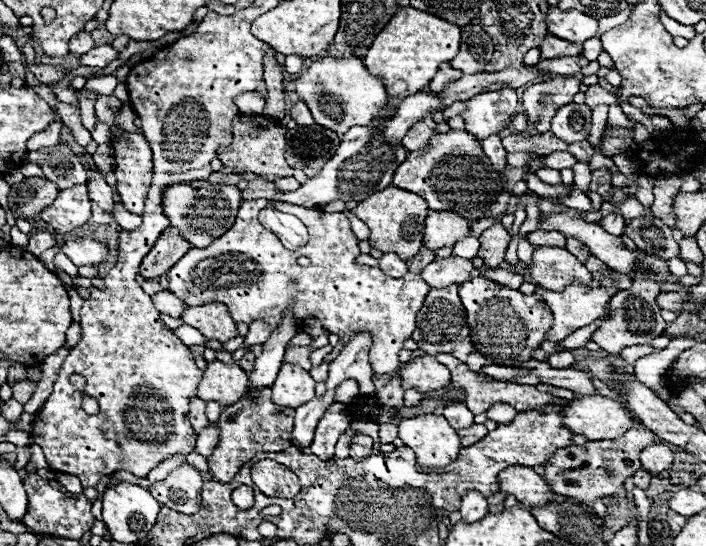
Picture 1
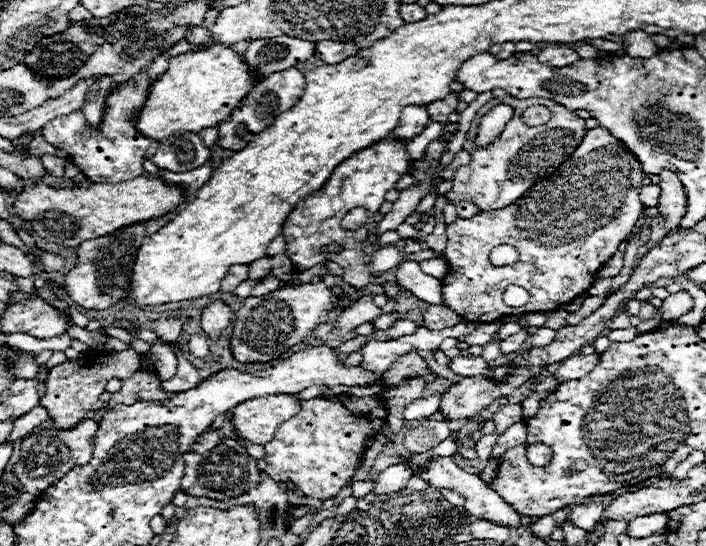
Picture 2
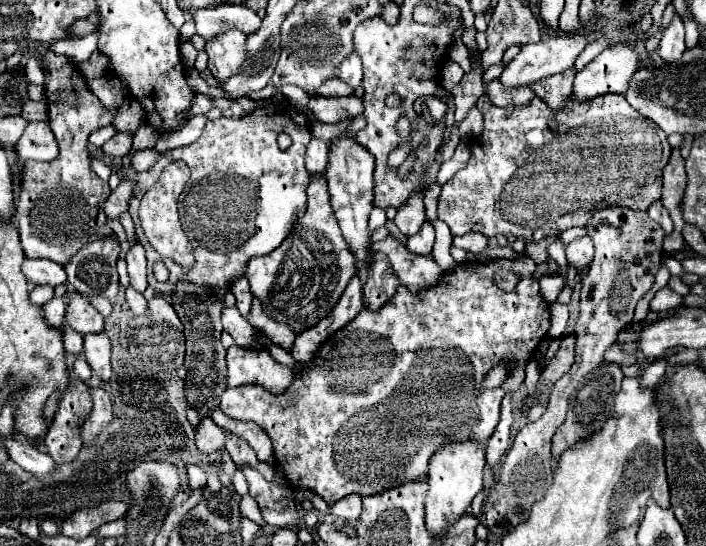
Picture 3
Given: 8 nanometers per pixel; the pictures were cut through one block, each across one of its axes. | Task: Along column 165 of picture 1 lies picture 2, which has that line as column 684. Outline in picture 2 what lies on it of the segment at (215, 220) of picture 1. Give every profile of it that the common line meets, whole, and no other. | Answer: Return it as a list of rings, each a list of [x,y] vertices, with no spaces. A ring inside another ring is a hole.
[[[670,170],[658,174],[658,186],[662,188],[660,196],[660,214],[650,218],[650,240],[646,242],[646,248],[654,248],[668,232],[676,230],[680,218],[686,212],[686,194],[682,188],[682,182],[678,176]]]

